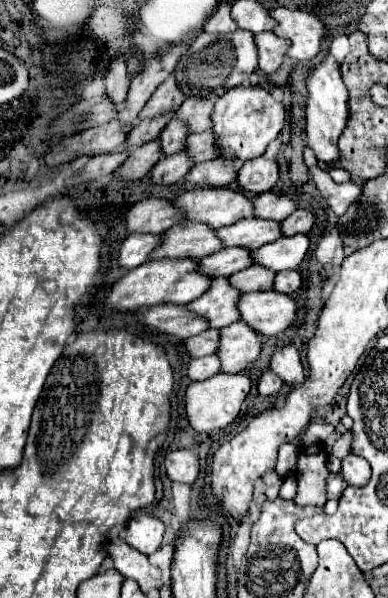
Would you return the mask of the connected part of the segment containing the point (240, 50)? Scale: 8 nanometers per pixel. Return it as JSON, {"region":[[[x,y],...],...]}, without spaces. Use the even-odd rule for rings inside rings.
{"region":[[[236,30],[230,34],[208,34],[202,32],[190,46],[176,66],[176,80],[186,96],[220,98],[230,88],[244,84],[250,74],[258,68],[258,46],[250,30]]]}

